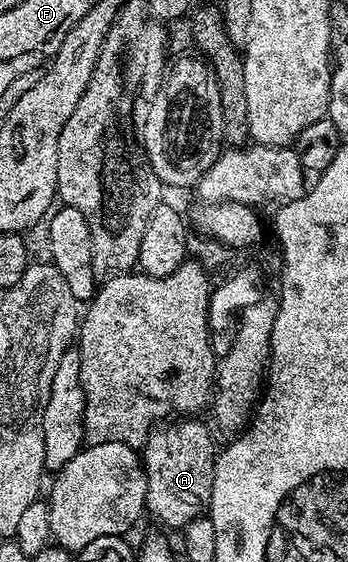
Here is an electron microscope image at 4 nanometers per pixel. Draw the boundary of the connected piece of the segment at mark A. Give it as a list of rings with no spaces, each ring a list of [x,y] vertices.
[[[179,418],[156,427],[141,449],[147,475],[146,515],[164,524],[159,525],[164,529],[176,530],[204,515],[211,502],[216,455],[217,448],[211,445],[211,436],[199,418]]]

